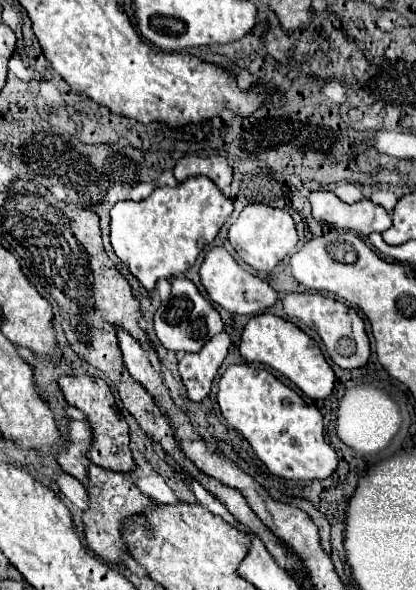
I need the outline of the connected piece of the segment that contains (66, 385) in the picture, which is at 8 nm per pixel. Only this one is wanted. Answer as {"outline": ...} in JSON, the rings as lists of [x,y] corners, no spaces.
{"outline":[[[62,377],[58,381],[66,401],[72,407],[78,407],[90,421],[92,431],[94,431],[94,443],[88,451],[88,459],[92,463],[96,463],[98,467],[110,469],[110,471],[120,471],[120,473],[130,473],[136,469],[132,451],[130,451],[130,437],[128,437],[128,423],[124,419],[124,415],[120,413],[120,409],[116,407],[114,395],[110,385],[104,379],[98,377]]]}

